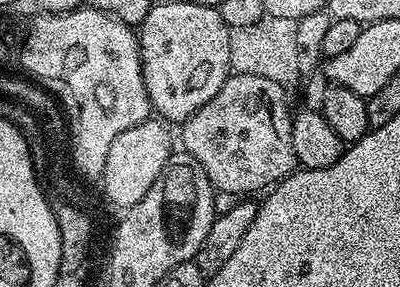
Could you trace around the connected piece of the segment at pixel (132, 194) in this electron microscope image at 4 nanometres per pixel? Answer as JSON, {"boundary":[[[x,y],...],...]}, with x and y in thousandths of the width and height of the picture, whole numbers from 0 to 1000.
{"boundary":[[[373,415],[298,463],[268,530],[265,582],[255,620],[268,693],[295,728],[313,728],[353,700],[423,561],[435,509],[423,439],[395,415]]]}

